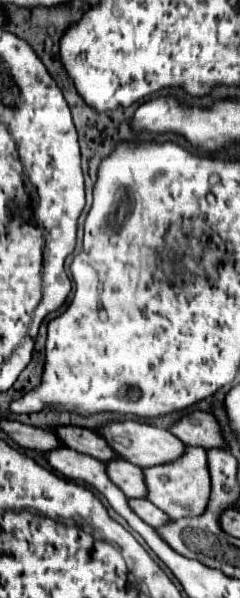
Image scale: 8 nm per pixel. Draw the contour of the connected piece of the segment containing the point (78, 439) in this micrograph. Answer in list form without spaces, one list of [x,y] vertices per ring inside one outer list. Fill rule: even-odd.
[[[54,426],[50,430],[54,434],[58,434],[58,438],[62,438],[62,446],[66,446],[66,448],[72,448],[72,450],[82,452],[82,454],[90,454],[90,456],[94,456],[100,462],[116,458],[116,454],[110,450],[106,440],[102,436],[98,436],[96,432],[88,430],[88,428]]]

